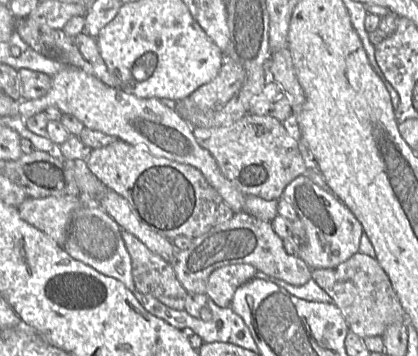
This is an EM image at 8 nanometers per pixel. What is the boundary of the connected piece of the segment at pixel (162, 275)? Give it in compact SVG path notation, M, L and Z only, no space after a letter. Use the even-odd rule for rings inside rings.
M125 230L121 233L131 257L136 289L155 297L169 308L184 310L187 291L177 279L172 263L152 252L133 234Z

